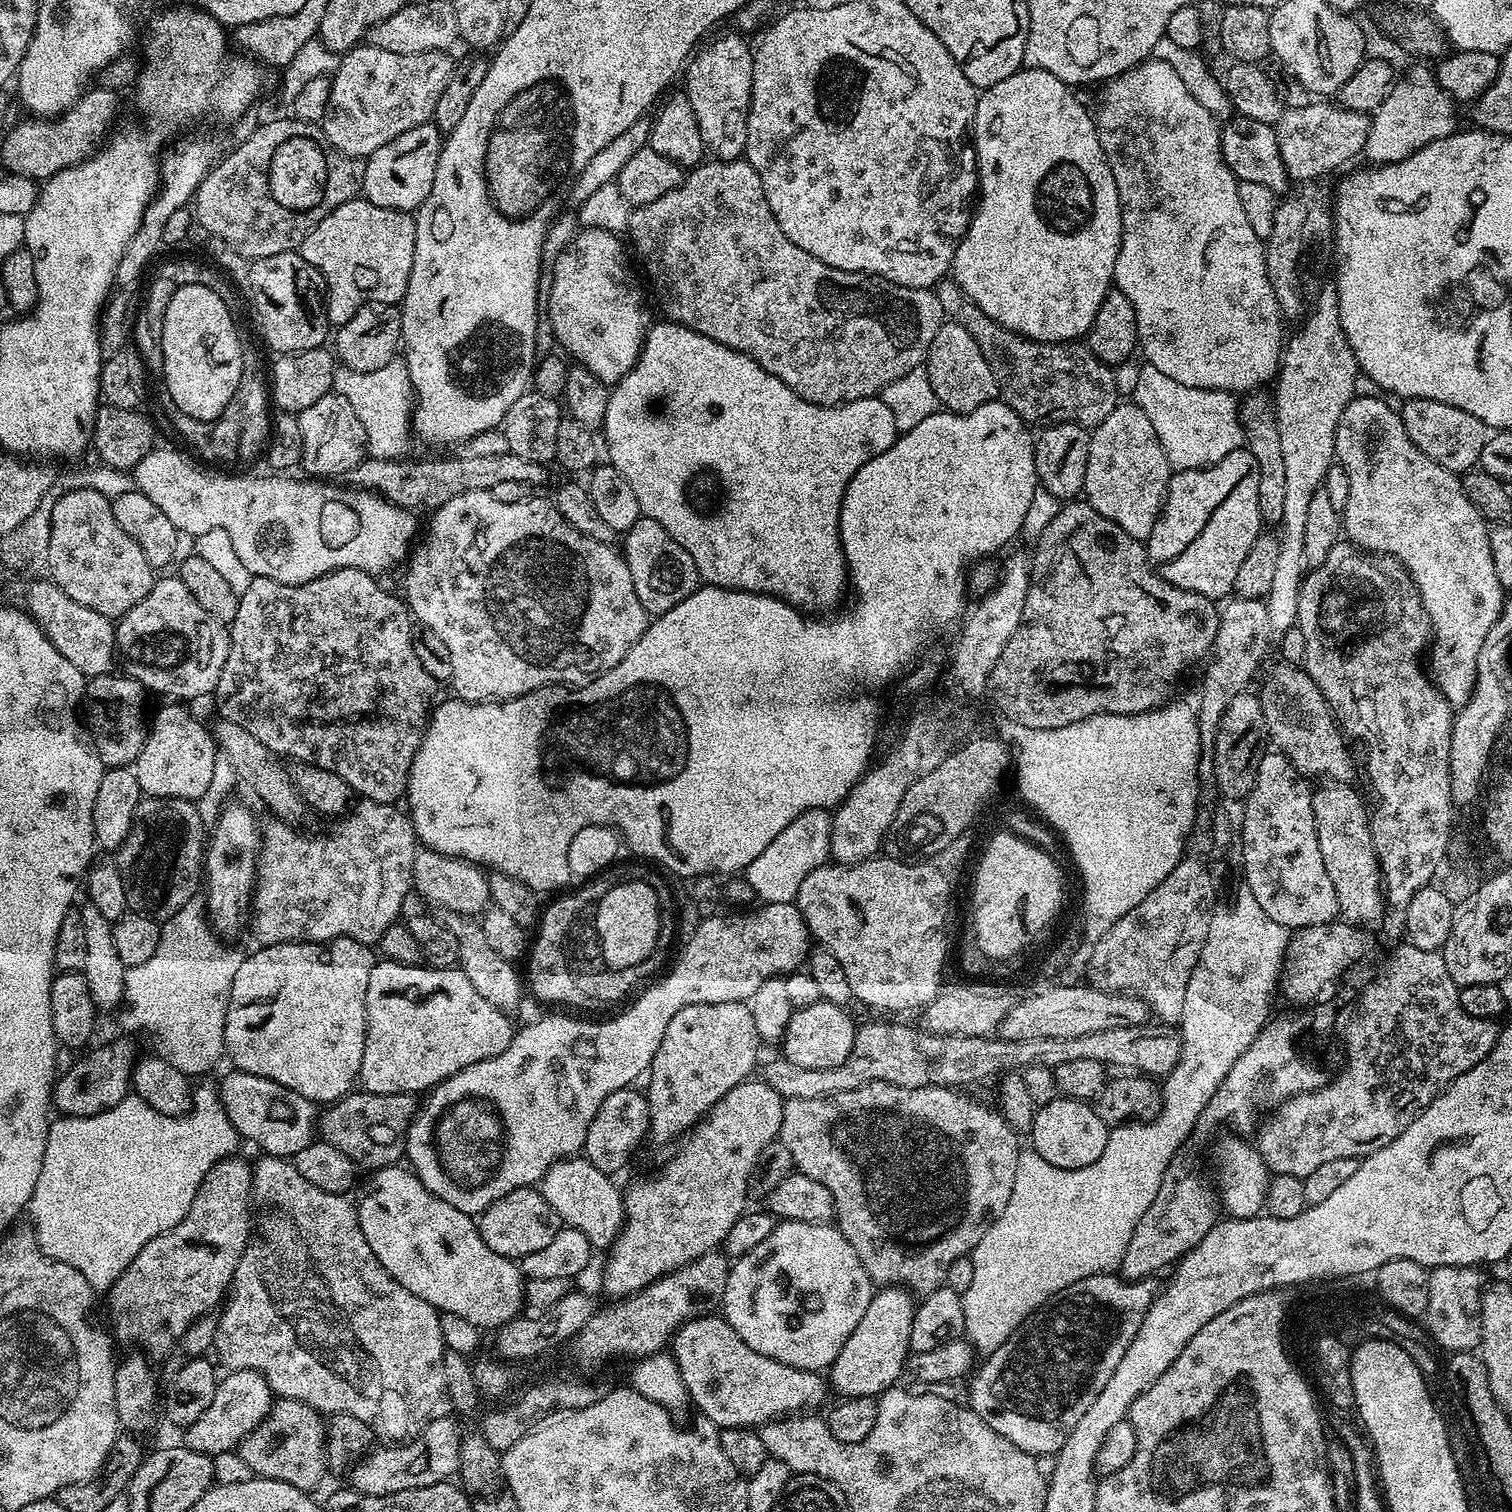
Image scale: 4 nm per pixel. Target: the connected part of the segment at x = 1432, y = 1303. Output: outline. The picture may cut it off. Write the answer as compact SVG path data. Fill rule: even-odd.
M1442 1266L1429 1271L1428 1285L1430 1298L1426 1302L1426 1310L1422 1317L1428 1323L1428 1332L1449 1353L1467 1352L1475 1349L1480 1342L1482 1330L1482 1298L1486 1287L1486 1279L1479 1267L1455 1268Z

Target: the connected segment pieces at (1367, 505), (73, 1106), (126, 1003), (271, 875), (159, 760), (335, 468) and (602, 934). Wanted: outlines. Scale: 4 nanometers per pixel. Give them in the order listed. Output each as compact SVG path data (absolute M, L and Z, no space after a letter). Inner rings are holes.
M1357 395L1346 406L1346 410L1342 410L1342 418L1338 418L1338 430L1336 431L1336 460L1344 467L1350 478L1350 498L1346 500L1346 506L1342 513L1343 535L1357 548L1363 548L1365 552L1380 552L1383 556L1393 556L1408 571L1422 598L1422 606L1432 623L1432 639L1430 641L1432 683L1447 698L1449 704L1463 706L1471 698L1472 691L1476 686L1478 654L1482 650L1482 642L1486 642L1486 634L1490 634L1494 622L1498 622L1504 609L1506 595L1506 589L1502 586L1502 582L1498 582L1498 574L1494 570L1494 557L1490 554L1489 521L1485 520L1483 514L1476 509L1474 502L1470 502L1470 498L1466 498L1461 477L1455 472L1438 466L1438 462L1434 462L1434 458L1426 458L1426 454L1422 454L1422 450L1418 450L1418 446L1414 446L1414 442L1410 442L1410 438L1400 421L1399 411L1395 407L1392 409L1386 401L1379 400L1376 396Z
M116 1040L105 1048L96 1048L93 1052L85 1051L75 1061L71 1070L63 1073L55 1081L52 1104L60 1116L93 1116L102 1114L130 1094L132 1087L132 1069L138 1059L136 1048L128 1040Z
M194 898L182 906L169 920L160 924L160 937L153 956L142 966L124 969L124 998L118 1005L120 1024L128 1032L149 1032L156 1039L155 1055L170 1066L182 1070L189 1078L208 1072L226 1056L224 1047L224 1023L230 998L230 986L234 986L234 974L238 974L241 953L227 948L225 941L213 932L208 923L208 913L203 903Z
M363 798L357 799L350 811L333 823L336 825L333 826L329 836L303 836L300 830L297 830L293 825L285 824L279 818L272 818L268 825L263 825L260 854L256 862L256 882L250 901L250 932L252 928L252 936L257 940L255 943L260 946L270 944L323 944L343 936L369 946L379 942L382 934L386 934L389 926L401 919L400 911L404 908L404 899L407 898L408 892L410 896L413 891L412 871L414 870L414 858L418 851L418 841L409 813L404 810L399 812L398 809L396 804L383 804Z
M168 702L164 709L161 710L160 713L157 714L156 717L151 717L150 727L147 729L144 745L142 746L142 750L138 754L138 758L136 759L134 765L134 771L136 773L136 777L138 778L138 786L140 787L141 793L144 796L161 796L162 798L182 798L183 800L197 801L202 798L202 794L206 794L206 789L210 786L210 778L214 774L214 758L218 755L218 749L216 747L216 742L213 736L213 733L210 731L209 725L208 728L203 724L202 721L199 720L196 716L191 716L190 713L187 712L185 705L180 702Z
M335 394L318 398L314 406L306 406L306 410L298 413L296 421L298 430L302 430L300 464L308 471L305 473L316 478L344 478L366 458L368 439L362 430L362 422L358 422L358 414L350 410L350 402L346 402L346 398Z
M647 879L627 880L614 886L595 905L596 936L600 939L598 951L607 967L638 966L654 950L658 942L660 893Z

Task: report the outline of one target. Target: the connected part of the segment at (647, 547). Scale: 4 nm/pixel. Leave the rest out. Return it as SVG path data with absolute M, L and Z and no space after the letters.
M641 515L640 520L634 522L628 532L623 533L622 544L623 540L624 561L628 564L630 578L634 578L638 602L642 602L649 617L659 618L674 610L678 602L682 602L691 592L701 587L700 572L694 566L694 558L690 558L690 554L686 554L686 550L682 550L682 546L678 546L678 542L670 538L668 531L650 517Z

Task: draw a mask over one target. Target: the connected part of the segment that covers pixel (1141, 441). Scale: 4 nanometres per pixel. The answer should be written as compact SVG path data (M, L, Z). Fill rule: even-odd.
M1134 402L1117 403L1114 410L1110 410L1110 415L1106 418L1106 422L1102 422L1090 432L1090 446L1088 447L1088 457L1086 458L1086 482L1082 493L1083 499L1087 500L1090 506L1094 506L1094 510L1098 510L1098 514L1102 514L1102 518L1110 518L1110 522L1114 522L1118 526L1122 526L1122 530L1126 530L1126 534L1130 534L1130 538L1144 542L1154 530L1154 526L1160 517L1160 511L1164 508L1164 496L1168 493L1168 479L1172 477L1173 469L1168 466L1168 459L1162 450L1162 446L1158 442L1158 434L1154 434L1154 426L1150 426L1150 418L1146 418L1146 414L1142 414L1142 410Z

